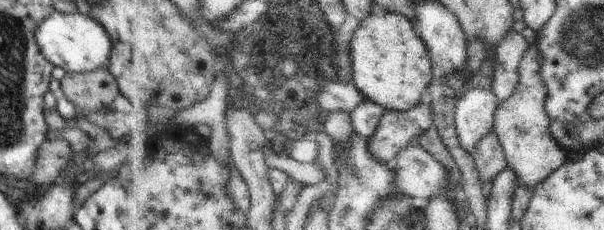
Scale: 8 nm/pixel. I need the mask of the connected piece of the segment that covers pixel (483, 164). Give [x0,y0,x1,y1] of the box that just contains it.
[473,130,510,181]

